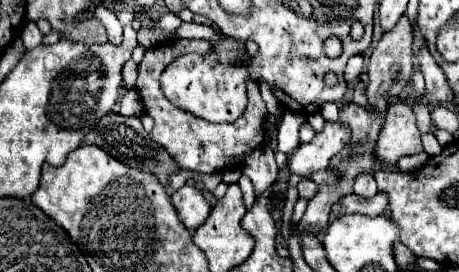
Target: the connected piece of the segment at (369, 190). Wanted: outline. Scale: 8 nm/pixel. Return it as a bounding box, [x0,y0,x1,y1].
[355,172,379,198]

